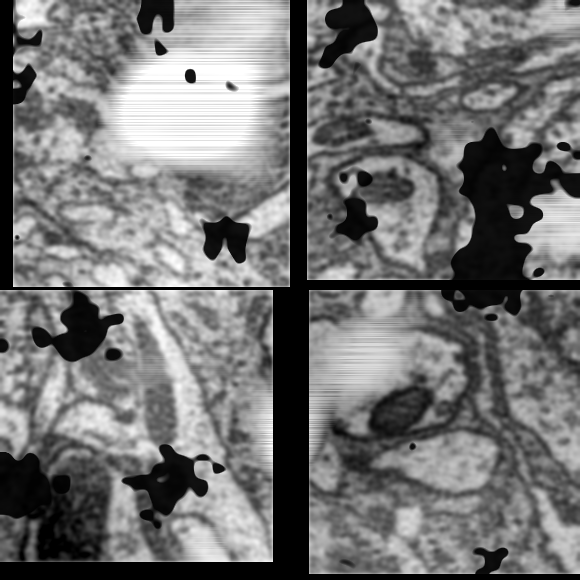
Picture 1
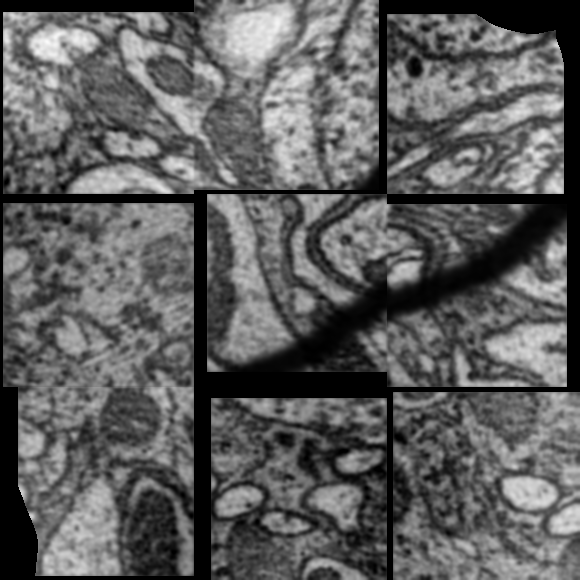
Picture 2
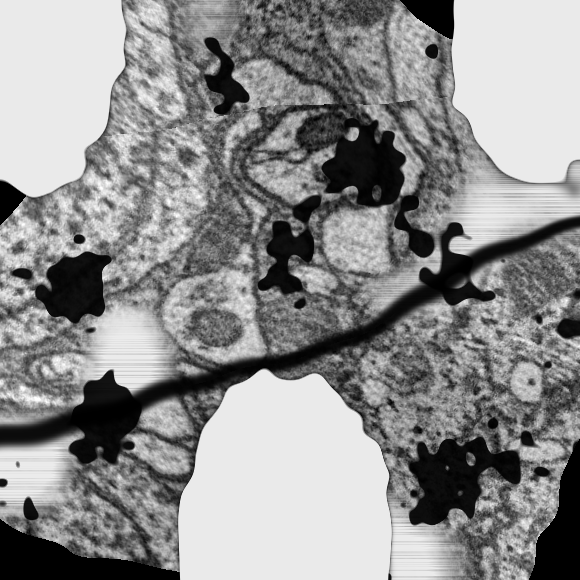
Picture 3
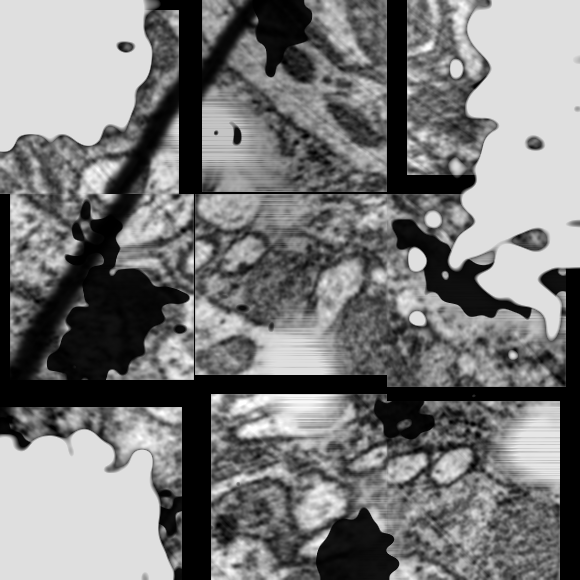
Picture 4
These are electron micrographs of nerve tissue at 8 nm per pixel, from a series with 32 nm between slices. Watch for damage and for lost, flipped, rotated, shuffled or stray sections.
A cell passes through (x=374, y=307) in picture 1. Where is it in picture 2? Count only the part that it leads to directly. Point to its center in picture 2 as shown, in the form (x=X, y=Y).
(x=181, y=168)

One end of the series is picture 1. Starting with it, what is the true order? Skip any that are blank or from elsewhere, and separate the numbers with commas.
1, 4, 3, 2

